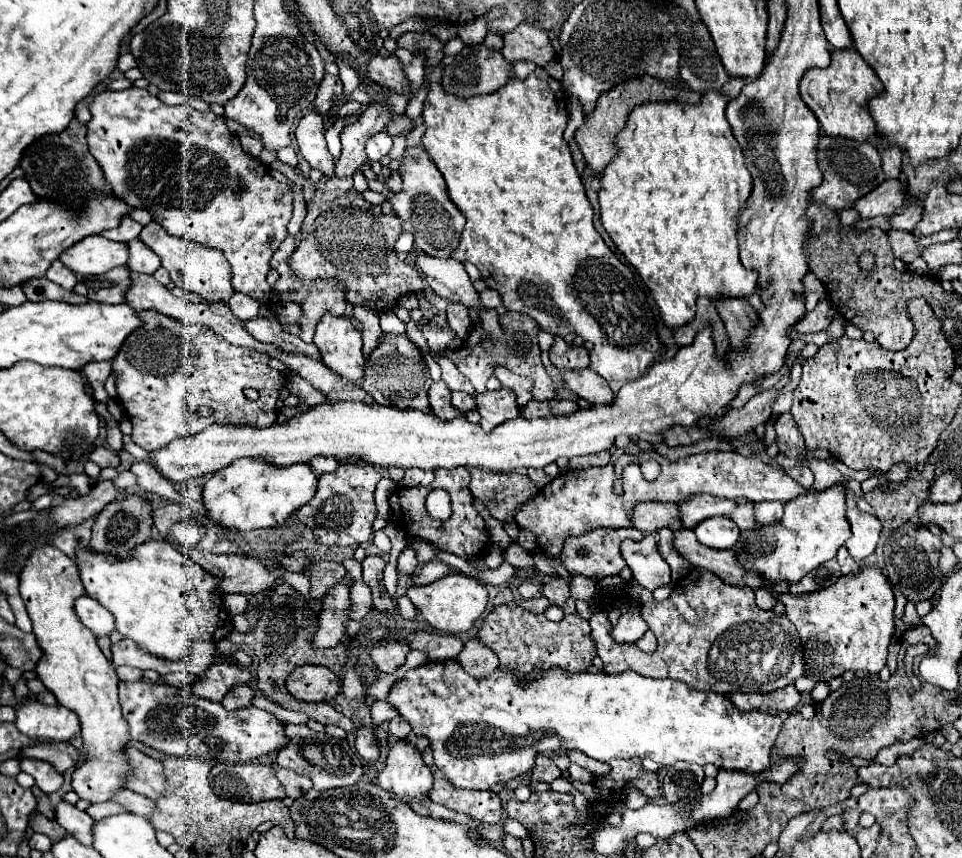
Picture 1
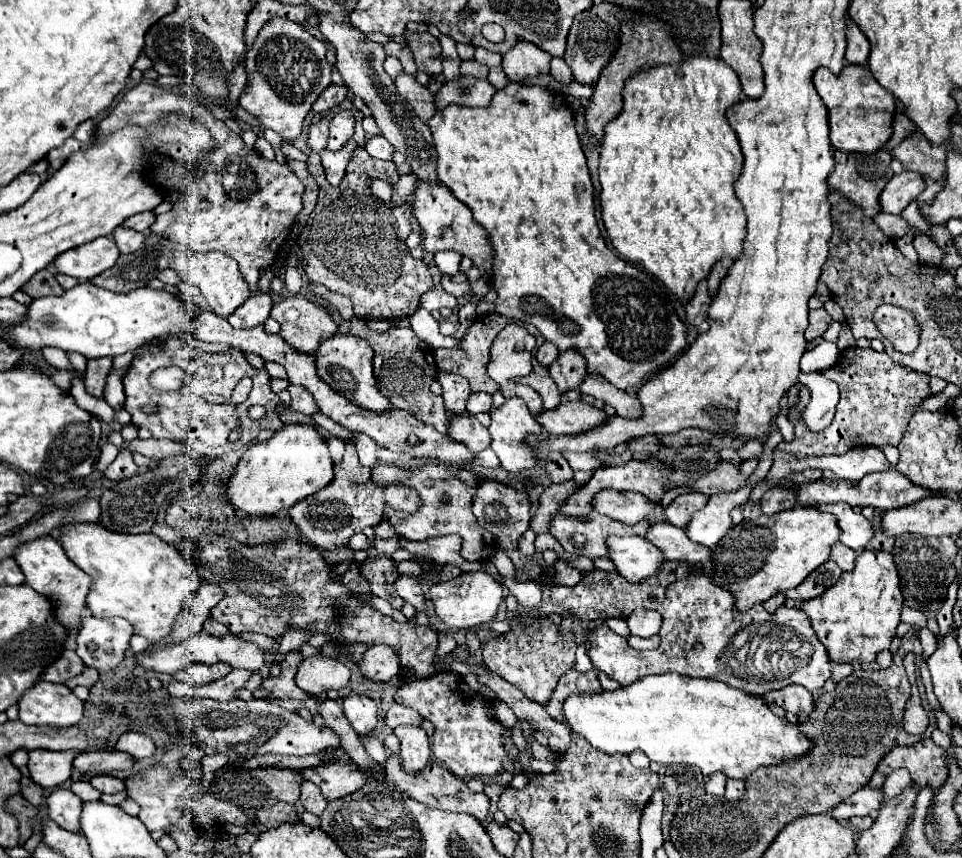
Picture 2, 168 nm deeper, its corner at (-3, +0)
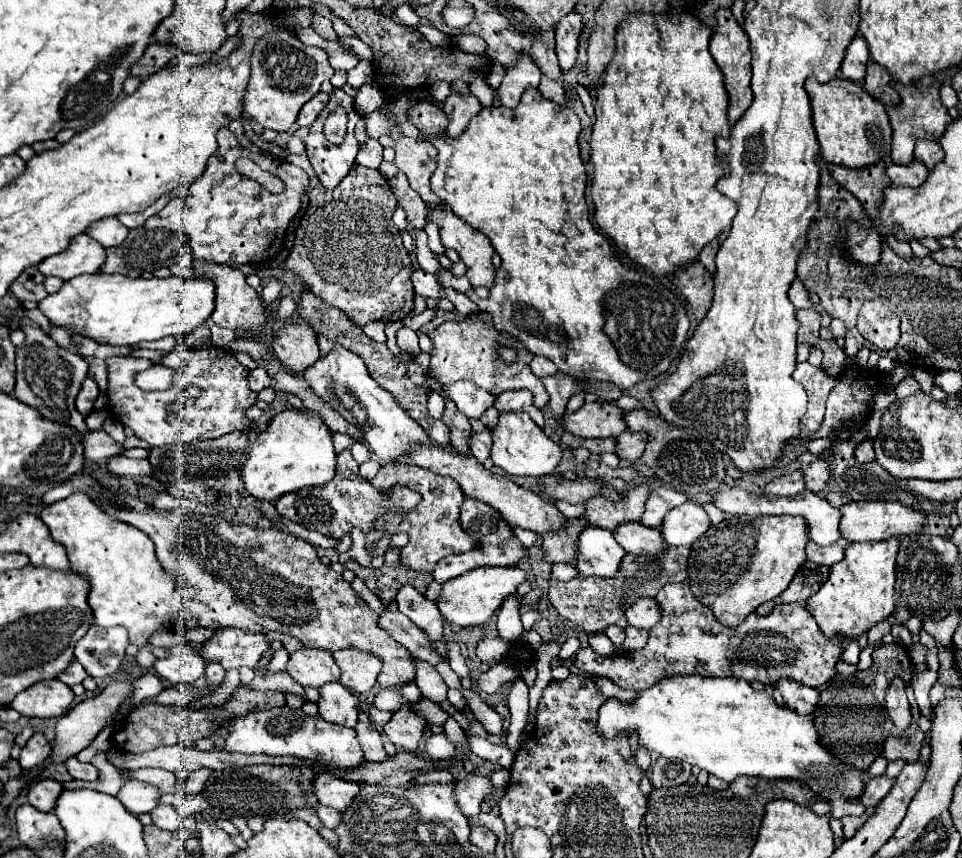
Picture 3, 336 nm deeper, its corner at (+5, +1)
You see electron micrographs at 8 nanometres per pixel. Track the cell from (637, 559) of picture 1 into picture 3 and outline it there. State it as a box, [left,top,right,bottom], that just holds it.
[576,528,626,576]

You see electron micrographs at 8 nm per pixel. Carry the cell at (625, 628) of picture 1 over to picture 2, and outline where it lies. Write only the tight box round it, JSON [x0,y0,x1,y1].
[628,609,662,637]

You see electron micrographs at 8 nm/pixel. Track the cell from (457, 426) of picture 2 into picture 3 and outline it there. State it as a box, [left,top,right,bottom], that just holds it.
[470,428,492,462]

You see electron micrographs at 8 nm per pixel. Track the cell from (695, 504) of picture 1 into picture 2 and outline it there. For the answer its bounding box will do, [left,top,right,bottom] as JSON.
[664,493,708,527]

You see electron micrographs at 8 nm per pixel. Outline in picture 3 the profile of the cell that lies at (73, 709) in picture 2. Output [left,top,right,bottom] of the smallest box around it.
[12,680,74,718]

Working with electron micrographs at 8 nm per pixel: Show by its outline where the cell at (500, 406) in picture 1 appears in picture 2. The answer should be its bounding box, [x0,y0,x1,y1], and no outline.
[490,397,542,473]

